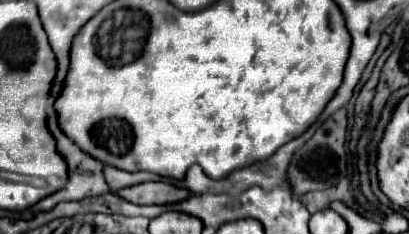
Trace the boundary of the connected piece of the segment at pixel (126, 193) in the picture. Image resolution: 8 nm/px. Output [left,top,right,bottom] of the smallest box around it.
[117,182,191,204]

